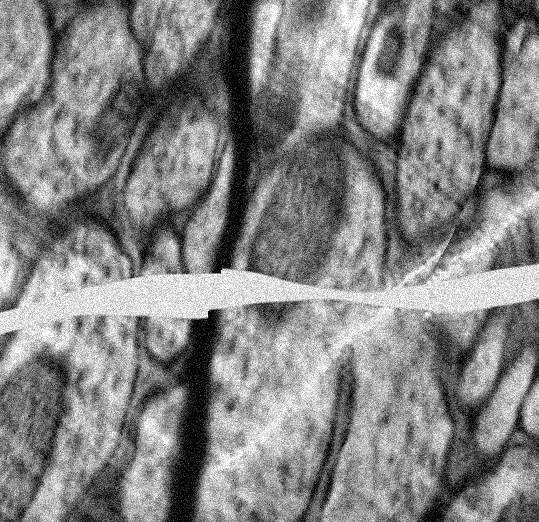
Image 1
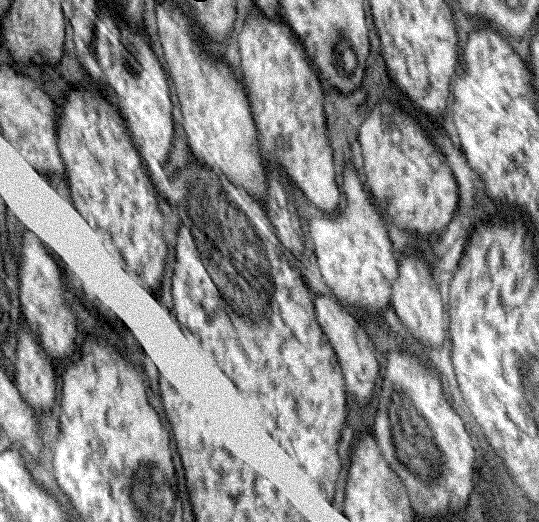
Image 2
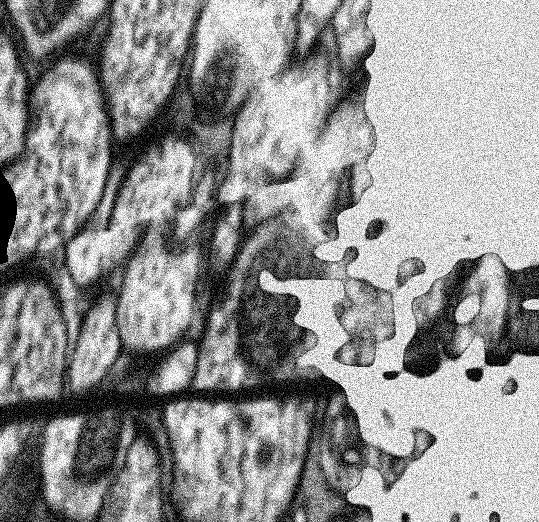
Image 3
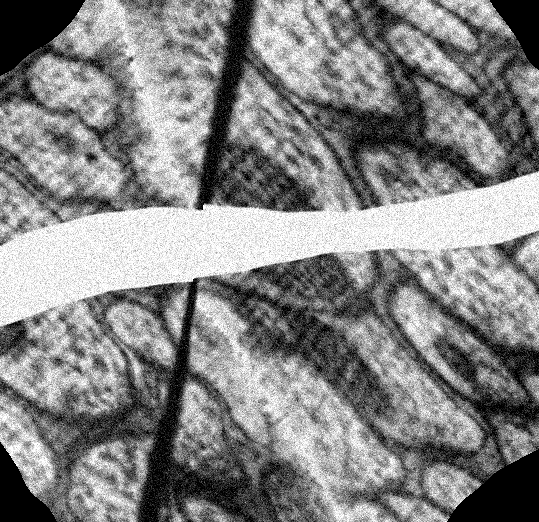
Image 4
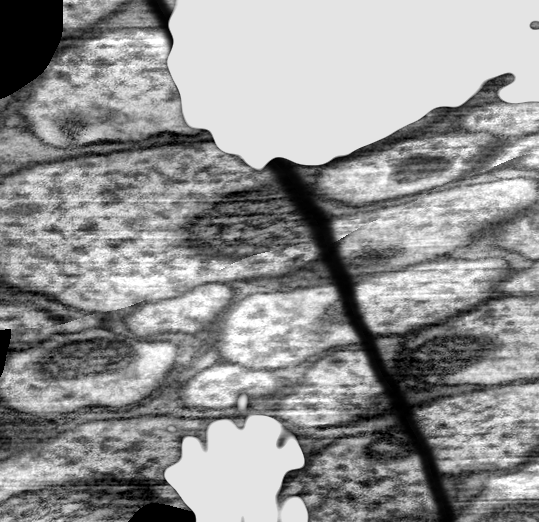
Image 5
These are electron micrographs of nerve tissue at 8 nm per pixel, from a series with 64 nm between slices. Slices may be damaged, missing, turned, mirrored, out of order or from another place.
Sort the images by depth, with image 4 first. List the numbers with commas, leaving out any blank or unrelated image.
4, 1, 5, 3, 2

